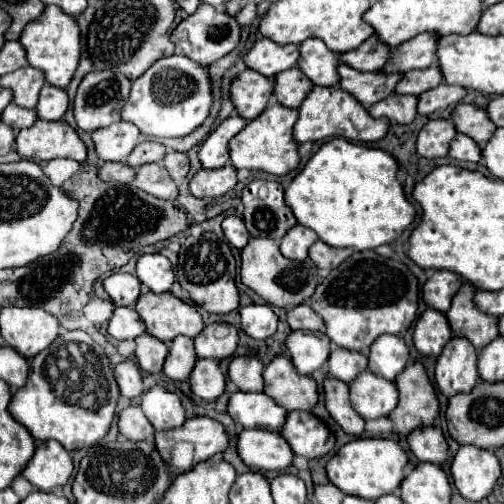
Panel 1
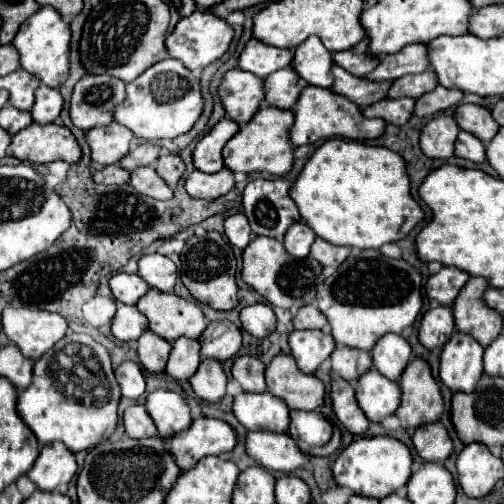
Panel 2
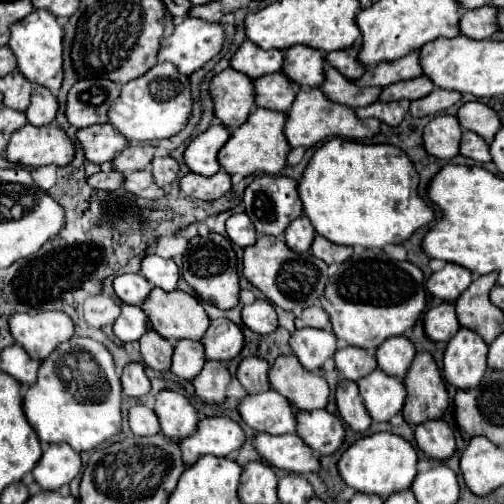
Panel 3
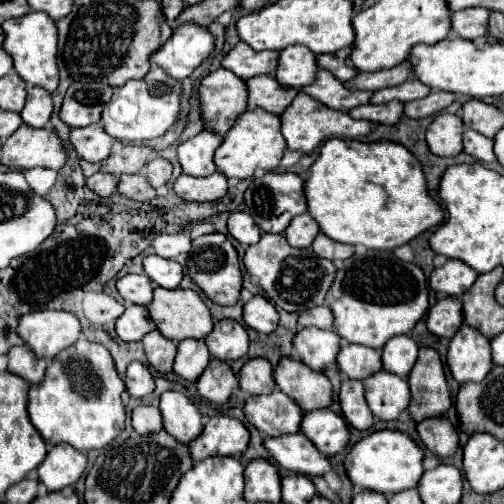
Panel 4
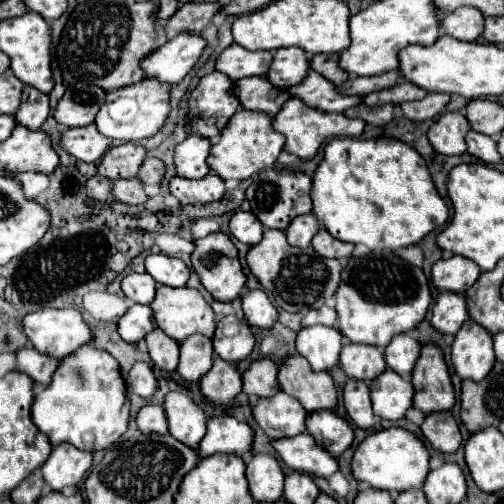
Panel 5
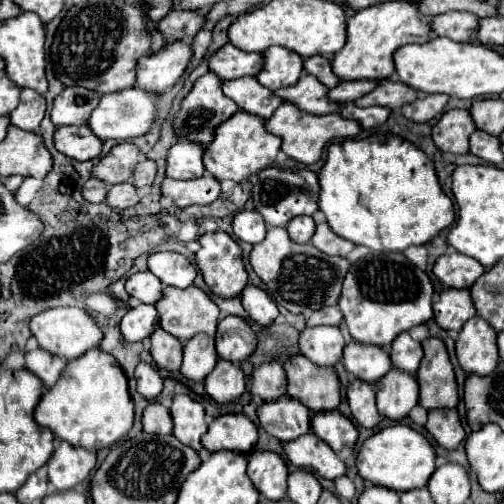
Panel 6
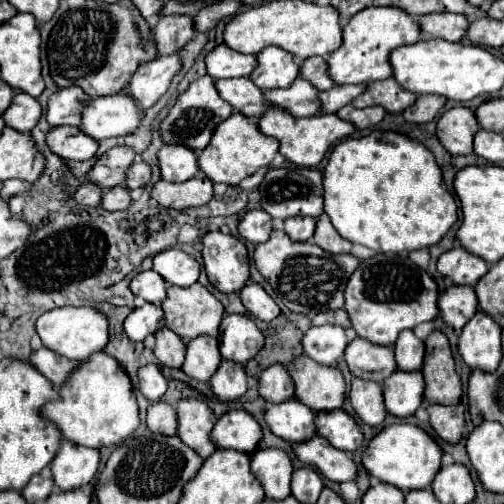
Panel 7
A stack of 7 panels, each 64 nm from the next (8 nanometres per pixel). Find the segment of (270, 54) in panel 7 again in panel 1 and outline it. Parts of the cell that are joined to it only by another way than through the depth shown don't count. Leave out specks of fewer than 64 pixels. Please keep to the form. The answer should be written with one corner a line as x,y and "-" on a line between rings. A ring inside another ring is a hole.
308,38
300,44
298,68
310,78
316,86
336,86
336,54
332,54
326,44
318,38

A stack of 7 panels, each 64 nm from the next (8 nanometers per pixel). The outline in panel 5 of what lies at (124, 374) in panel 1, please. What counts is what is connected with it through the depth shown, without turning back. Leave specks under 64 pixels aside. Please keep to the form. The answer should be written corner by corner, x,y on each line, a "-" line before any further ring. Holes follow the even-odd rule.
146,362
134,364
134,368
130,370
130,380
132,380
134,392
142,398
150,398
158,388
158,380
156,380
152,368

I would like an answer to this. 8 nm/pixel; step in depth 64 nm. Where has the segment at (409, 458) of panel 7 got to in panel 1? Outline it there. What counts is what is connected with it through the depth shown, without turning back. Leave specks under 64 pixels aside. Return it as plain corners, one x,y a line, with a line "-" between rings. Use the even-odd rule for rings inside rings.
358,438
344,444
328,462
328,478
334,486
342,492
364,498
376,500
384,494
392,494
404,480
404,466
408,464
406,452
394,440
380,440
380,438

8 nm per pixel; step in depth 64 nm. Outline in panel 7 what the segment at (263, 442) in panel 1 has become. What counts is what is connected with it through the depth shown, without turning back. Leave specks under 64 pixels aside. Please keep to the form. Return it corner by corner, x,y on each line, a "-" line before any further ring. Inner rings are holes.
314,436
308,442
296,444
294,452
304,464
318,468
318,472
332,482
348,482
358,476
358,466
352,456
334,448
324,436

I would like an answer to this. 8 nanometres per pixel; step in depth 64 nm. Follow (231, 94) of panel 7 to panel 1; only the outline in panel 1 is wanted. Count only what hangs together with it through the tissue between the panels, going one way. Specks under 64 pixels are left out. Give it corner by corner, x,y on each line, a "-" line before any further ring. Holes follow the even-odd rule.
298,68
284,70
274,76
274,98
286,108
298,108
304,100
304,94
308,94
312,86
314,84
308,84

